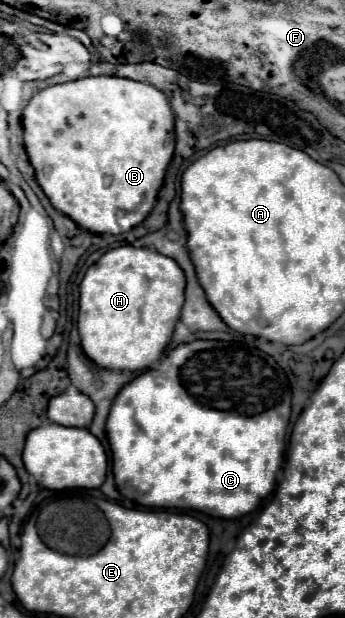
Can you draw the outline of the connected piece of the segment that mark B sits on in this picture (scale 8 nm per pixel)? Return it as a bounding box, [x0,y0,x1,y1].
[22,76,176,234]

